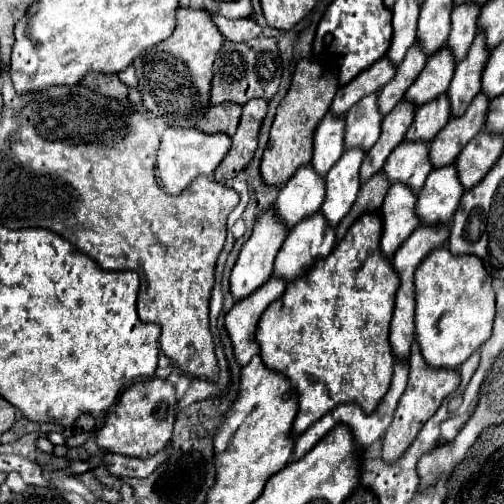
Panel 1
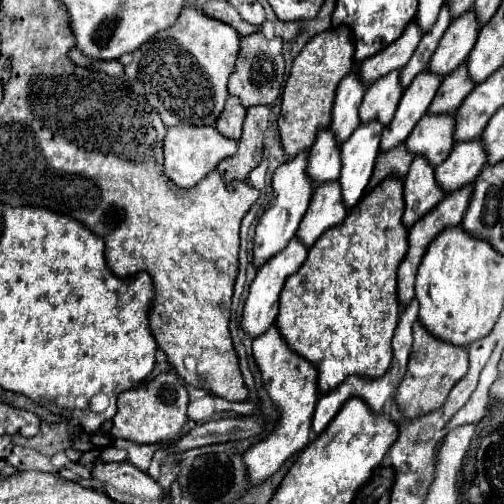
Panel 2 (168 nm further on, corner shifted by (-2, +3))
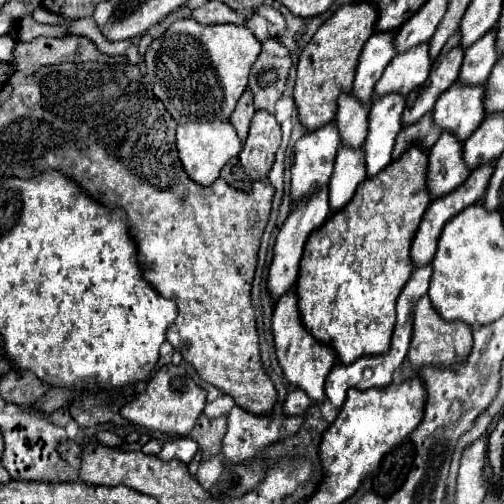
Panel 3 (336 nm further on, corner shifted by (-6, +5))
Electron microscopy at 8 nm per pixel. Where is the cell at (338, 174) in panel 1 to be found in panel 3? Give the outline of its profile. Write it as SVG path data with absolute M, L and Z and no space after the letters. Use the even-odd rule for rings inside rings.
M386 94L374 100L370 110L370 126L364 142L368 176L376 176L392 160L394 140L402 128L402 112L406 108L406 96Z

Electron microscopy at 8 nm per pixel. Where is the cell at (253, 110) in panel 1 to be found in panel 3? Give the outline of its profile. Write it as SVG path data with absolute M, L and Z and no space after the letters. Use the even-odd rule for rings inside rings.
M256 112L254 118L252 118L252 124L250 124L250 132L248 132L248 138L244 142L244 148L242 152L230 160L220 176L230 184L234 186L236 190L242 190L242 192L250 192L252 190L252 184L264 176L268 176L272 164L274 164L274 156L276 156L276 150L280 146L280 140L282 140L282 130L280 130L280 124L276 122L276 118L270 114L270 112Z

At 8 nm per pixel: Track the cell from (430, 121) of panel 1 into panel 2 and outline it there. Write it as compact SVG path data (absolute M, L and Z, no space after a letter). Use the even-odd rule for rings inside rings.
M458 66L450 76L446 76L428 108L428 114L454 114L462 100L470 94L474 88L472 80L468 78L466 66Z

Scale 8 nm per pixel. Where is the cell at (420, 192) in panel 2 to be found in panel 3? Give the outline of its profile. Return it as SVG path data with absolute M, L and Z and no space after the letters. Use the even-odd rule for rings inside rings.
M442 132L438 142L430 148L428 188L434 198L458 188L472 170L462 164L462 142L454 140L450 132Z

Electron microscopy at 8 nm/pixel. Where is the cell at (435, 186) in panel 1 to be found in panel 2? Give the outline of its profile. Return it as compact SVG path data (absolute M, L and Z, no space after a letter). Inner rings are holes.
M480 140L458 142L454 144L450 156L436 168L436 182L446 194L452 194L472 184L484 164L486 154L482 150Z

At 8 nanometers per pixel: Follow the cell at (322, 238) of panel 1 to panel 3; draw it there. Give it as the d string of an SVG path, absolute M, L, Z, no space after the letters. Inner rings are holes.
M340 146L330 178L330 212L346 206L364 178L366 168L362 168L362 148Z

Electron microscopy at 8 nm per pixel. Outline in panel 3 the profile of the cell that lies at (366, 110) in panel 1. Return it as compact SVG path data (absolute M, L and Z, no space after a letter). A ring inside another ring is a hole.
M418 44L418 48L410 48L410 52L402 52L402 56L394 56L386 66L382 78L376 82L376 96L384 96L390 92L402 92L404 96L418 88L432 70L432 58L428 52L428 44Z

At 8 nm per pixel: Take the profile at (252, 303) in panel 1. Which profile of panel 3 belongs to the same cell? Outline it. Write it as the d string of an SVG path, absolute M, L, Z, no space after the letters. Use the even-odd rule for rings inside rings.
M328 186L322 188L322 192L318 192L318 196L306 196L306 200L302 200L302 204L292 208L288 220L280 228L280 234L278 234L278 240L274 246L274 260L270 264L270 274L268 274L268 290L274 298L280 298L284 292L288 292L292 288L292 284L296 284L298 264L300 264L302 252L304 252L304 242L308 240L312 230L320 228L326 222L328 214L330 214L330 210L328 210Z

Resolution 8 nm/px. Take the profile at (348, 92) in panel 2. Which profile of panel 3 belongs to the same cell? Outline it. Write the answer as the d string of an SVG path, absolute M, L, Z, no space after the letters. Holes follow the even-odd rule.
M374 32L372 38L366 42L362 54L360 54L360 62L358 62L358 70L356 70L354 94L360 100L372 98L374 84L378 82L384 68L388 66L388 62L394 56L396 56L394 32L382 32L382 36L378 36L378 32Z

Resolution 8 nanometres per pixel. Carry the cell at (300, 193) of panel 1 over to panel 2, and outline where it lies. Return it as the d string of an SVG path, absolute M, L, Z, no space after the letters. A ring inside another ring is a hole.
M322 130L314 140L308 156L306 172L314 186L336 182L340 174L340 146L334 142L330 130Z

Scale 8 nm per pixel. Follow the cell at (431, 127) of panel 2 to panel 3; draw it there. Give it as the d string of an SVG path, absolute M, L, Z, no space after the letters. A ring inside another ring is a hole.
M454 82L434 106L436 126L454 132L460 140L466 140L484 120L484 96L486 86L458 88L458 82Z

